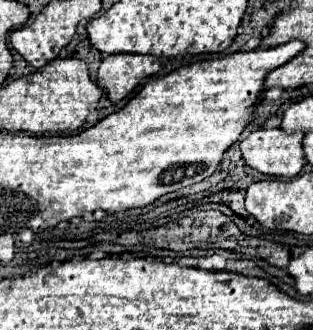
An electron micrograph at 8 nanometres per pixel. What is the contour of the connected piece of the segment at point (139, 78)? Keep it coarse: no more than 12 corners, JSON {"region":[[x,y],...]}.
{"region":[[154,55],[102,59],[96,83],[112,103],[158,71]]}

